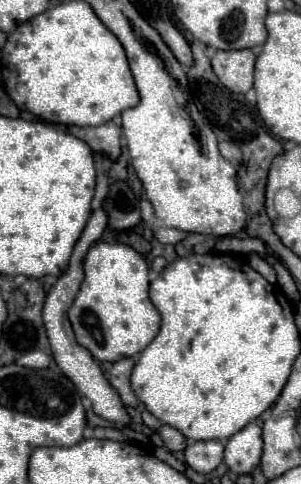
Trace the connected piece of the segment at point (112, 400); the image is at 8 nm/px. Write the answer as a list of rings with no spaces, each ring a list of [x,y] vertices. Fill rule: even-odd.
[[[75,246],[67,270],[57,278],[57,282],[47,292],[45,306],[43,306],[43,322],[45,322],[45,328],[47,328],[47,336],[49,336],[53,358],[57,362],[57,366],[71,378],[71,382],[77,386],[79,394],[81,396],[87,396],[93,402],[93,412],[97,416],[109,420],[109,422],[129,424],[129,416],[125,412],[125,406],[123,406],[119,394],[113,390],[113,386],[109,386],[109,382],[105,380],[99,364],[89,354],[89,350],[85,350],[81,344],[77,344],[75,334],[73,334],[73,330],[69,326],[69,320],[67,320],[67,310],[73,304],[73,298],[77,296],[77,290],[81,286],[81,278],[83,278],[83,256],[85,256],[85,252],[87,252],[87,248],[83,252],[79,252],[77,246]]]

